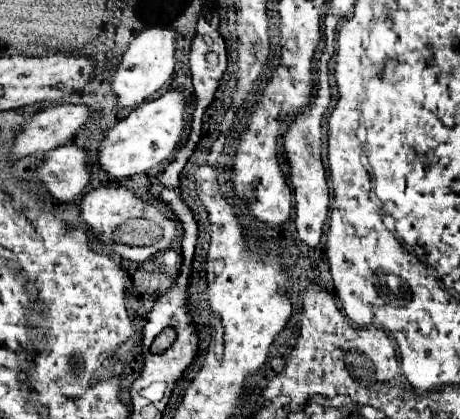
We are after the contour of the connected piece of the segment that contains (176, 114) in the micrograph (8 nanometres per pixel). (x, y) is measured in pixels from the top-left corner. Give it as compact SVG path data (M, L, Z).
M169 89L161 97L135 107L125 119L117 121L115 127L107 131L99 145L99 165L113 177L129 177L169 165L185 135L185 109L187 97L183 89Z

